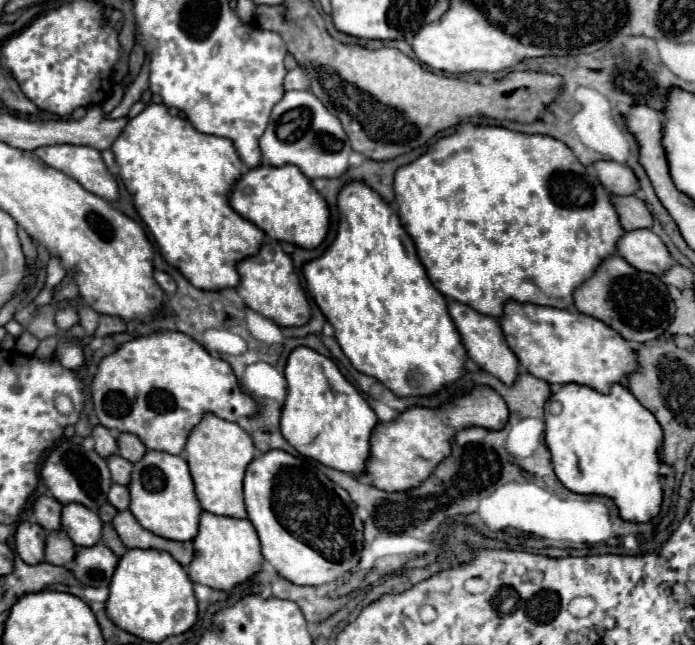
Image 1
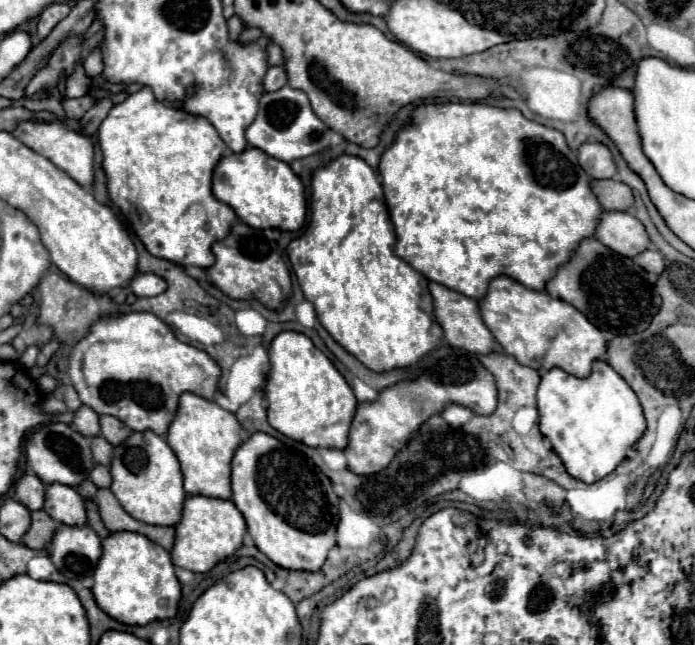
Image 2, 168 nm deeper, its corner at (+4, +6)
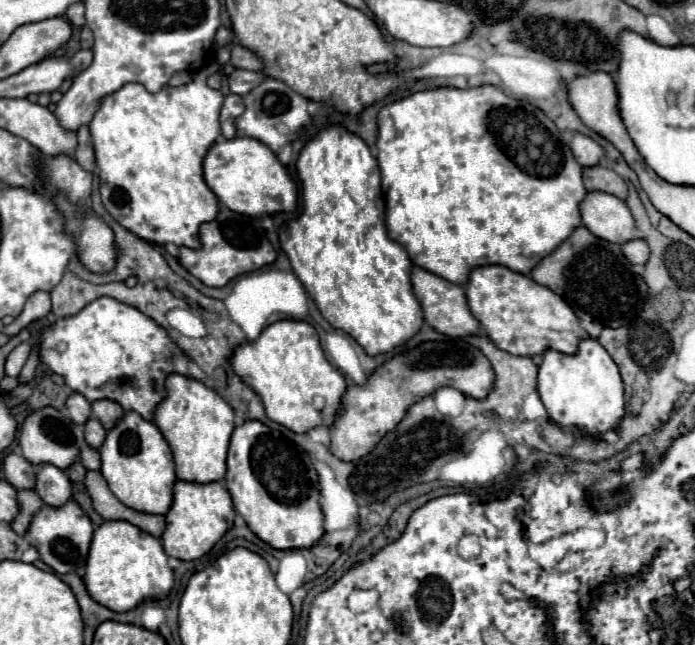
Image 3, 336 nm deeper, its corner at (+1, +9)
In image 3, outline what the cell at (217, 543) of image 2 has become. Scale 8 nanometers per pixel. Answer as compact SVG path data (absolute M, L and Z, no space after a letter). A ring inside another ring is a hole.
M177 480L173 486L173 504L165 514L167 528L163 530L163 536L161 536L167 556L179 558L179 560L201 558L233 526L233 516L235 516L235 508L223 482L199 484L199 482Z

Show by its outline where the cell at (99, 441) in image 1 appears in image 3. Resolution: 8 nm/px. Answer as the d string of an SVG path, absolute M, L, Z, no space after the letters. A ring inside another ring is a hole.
M77 392L67 398L65 406L67 406L71 420L75 420L75 424L85 424L91 418L91 404Z

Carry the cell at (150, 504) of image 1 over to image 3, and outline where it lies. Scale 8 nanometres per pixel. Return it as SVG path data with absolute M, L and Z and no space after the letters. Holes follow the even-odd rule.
M125 412L123 420L119 420L115 428L107 430L99 454L101 454L99 472L107 480L111 492L125 506L149 514L167 514L173 502L173 484L177 476L171 450L153 422L143 420L137 412Z

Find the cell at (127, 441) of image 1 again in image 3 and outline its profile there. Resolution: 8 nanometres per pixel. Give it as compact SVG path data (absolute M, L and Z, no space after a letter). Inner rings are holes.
M95 400L91 404L91 410L93 410L93 416L99 418L99 422L109 430L115 426L115 422L123 416L123 408L119 408L119 404L115 404L113 400Z

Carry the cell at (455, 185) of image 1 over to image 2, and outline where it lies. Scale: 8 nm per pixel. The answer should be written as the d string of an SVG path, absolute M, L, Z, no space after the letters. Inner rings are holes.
M446 103L446 105L418 107L412 115L412 125L400 131L396 137L396 143L388 151L384 151L378 173L384 187L386 207L396 227L396 237L398 237L396 253L404 261L408 261L414 269L418 269L426 279L436 281L472 299L482 299L488 293L488 283L500 275L506 275L526 285L528 289L544 291L544 283L548 283L548 279L556 275L556 267L560 267L560 263L568 263L568 255L572 255L572 247L576 247L580 239L588 239L588 235L596 233L596 227L602 215L602 207L596 195L592 195L590 179L588 175L584 175L584 169L580 167L580 163L576 163L576 153L570 151L560 131L534 123L516 109L498 109L486 103Z

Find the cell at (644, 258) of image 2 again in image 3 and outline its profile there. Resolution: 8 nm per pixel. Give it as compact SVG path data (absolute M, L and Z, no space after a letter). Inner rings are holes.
M629 240L629 242L621 244L621 248L623 248L623 256L631 264L639 264L639 266L643 266L647 262L649 254L651 254L651 250L649 250L645 240Z

